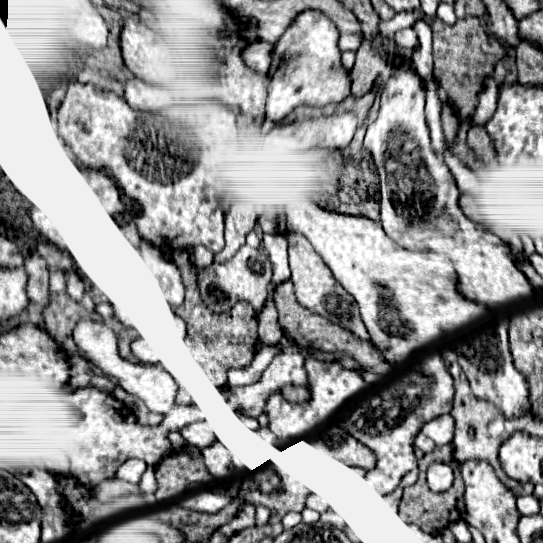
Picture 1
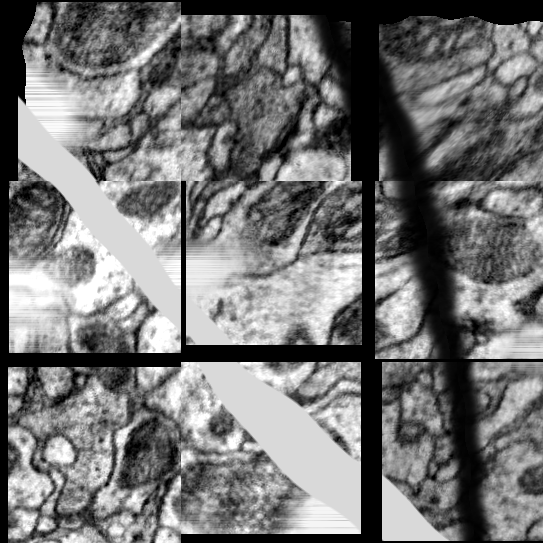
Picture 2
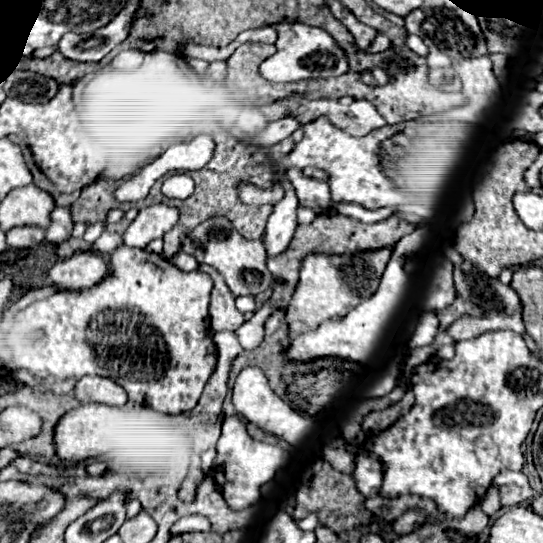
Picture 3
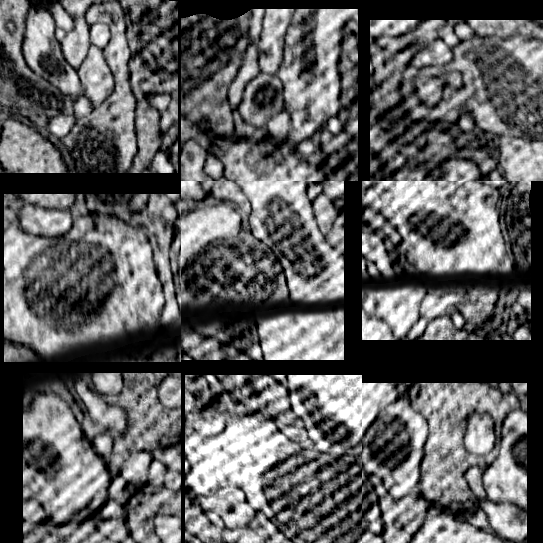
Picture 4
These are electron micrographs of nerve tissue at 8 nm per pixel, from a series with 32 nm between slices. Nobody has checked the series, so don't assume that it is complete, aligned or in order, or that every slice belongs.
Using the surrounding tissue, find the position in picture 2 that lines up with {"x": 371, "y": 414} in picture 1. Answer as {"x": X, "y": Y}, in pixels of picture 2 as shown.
{"x": 229, "y": 520}

